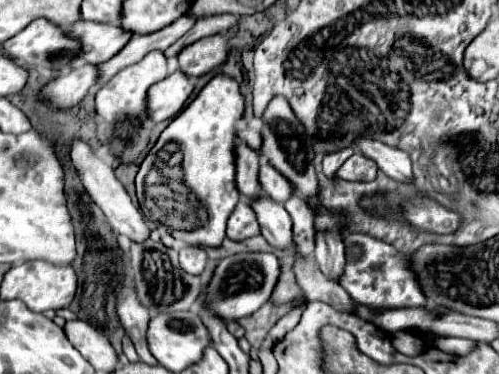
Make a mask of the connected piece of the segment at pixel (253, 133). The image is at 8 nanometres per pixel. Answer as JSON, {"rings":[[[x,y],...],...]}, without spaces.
{"rings":[[[249,124],[245,130],[239,132],[239,138],[243,138],[253,150],[259,152],[259,148],[261,148],[261,132],[259,132],[259,128],[255,128],[255,126]]]}

